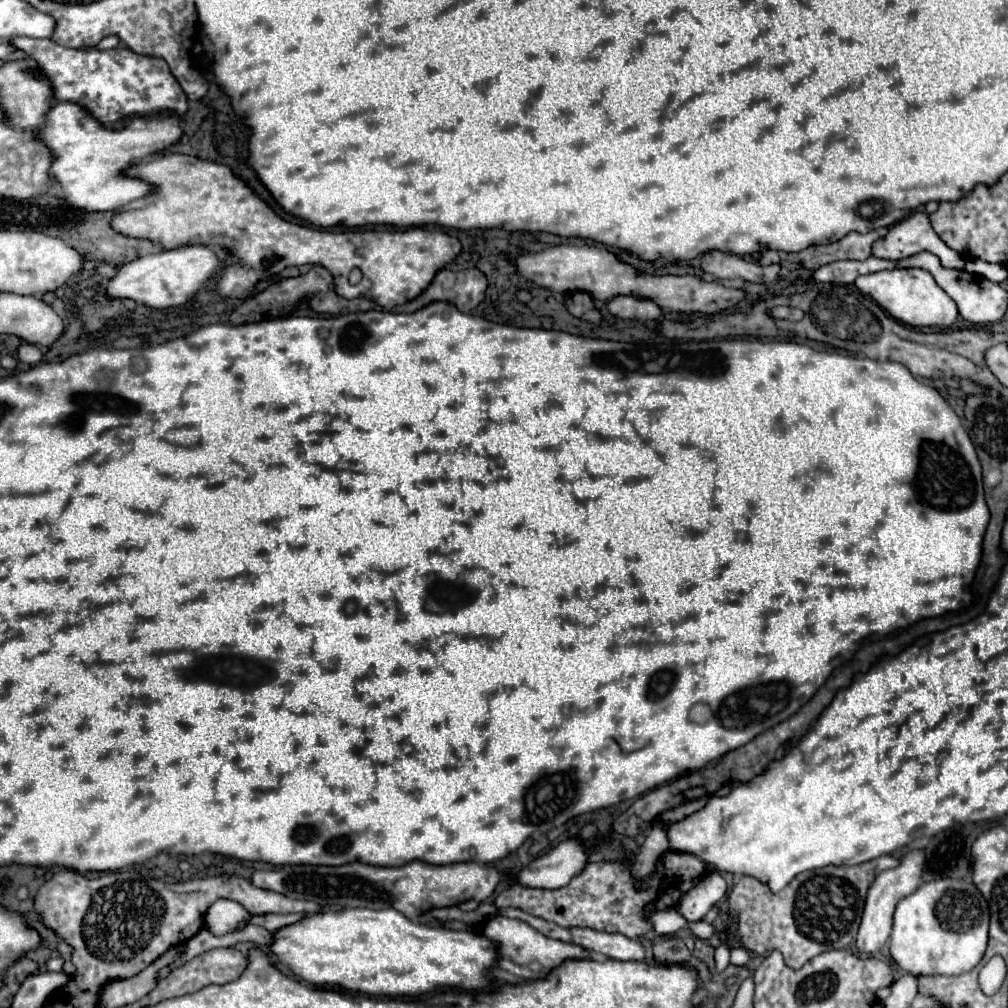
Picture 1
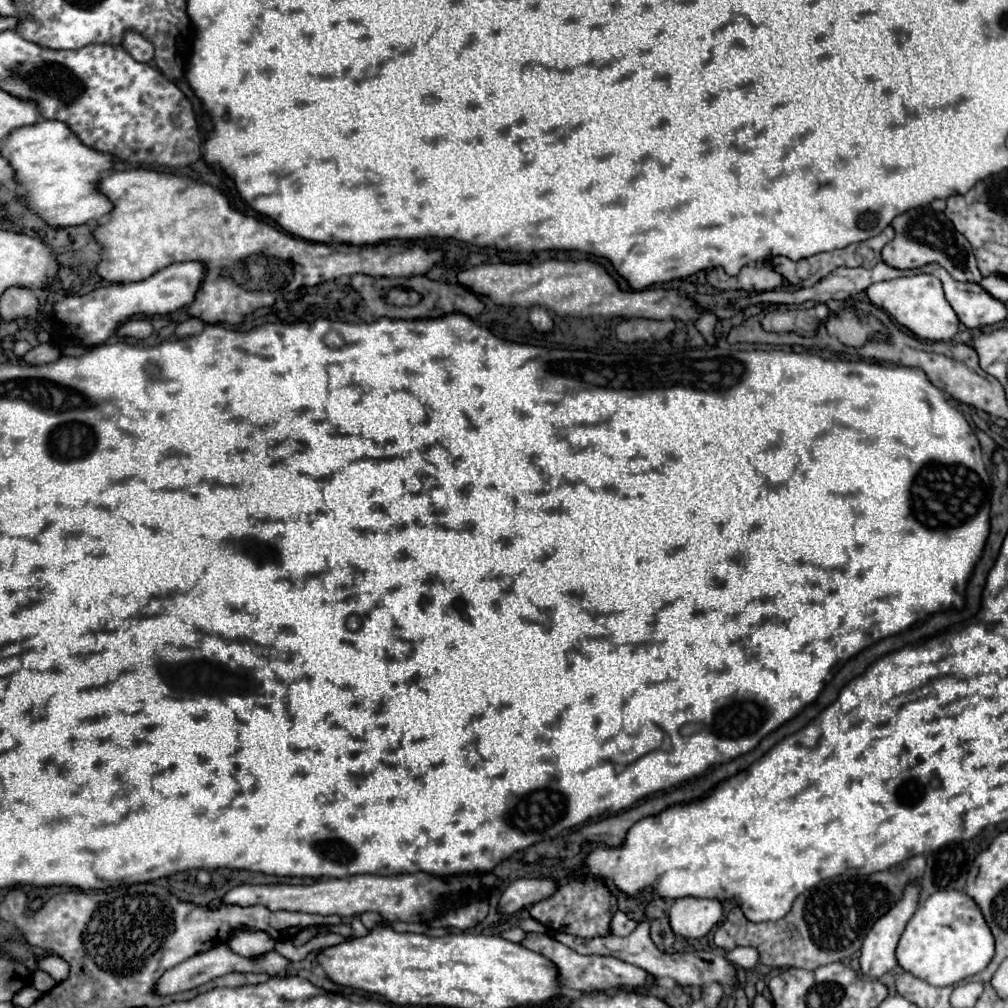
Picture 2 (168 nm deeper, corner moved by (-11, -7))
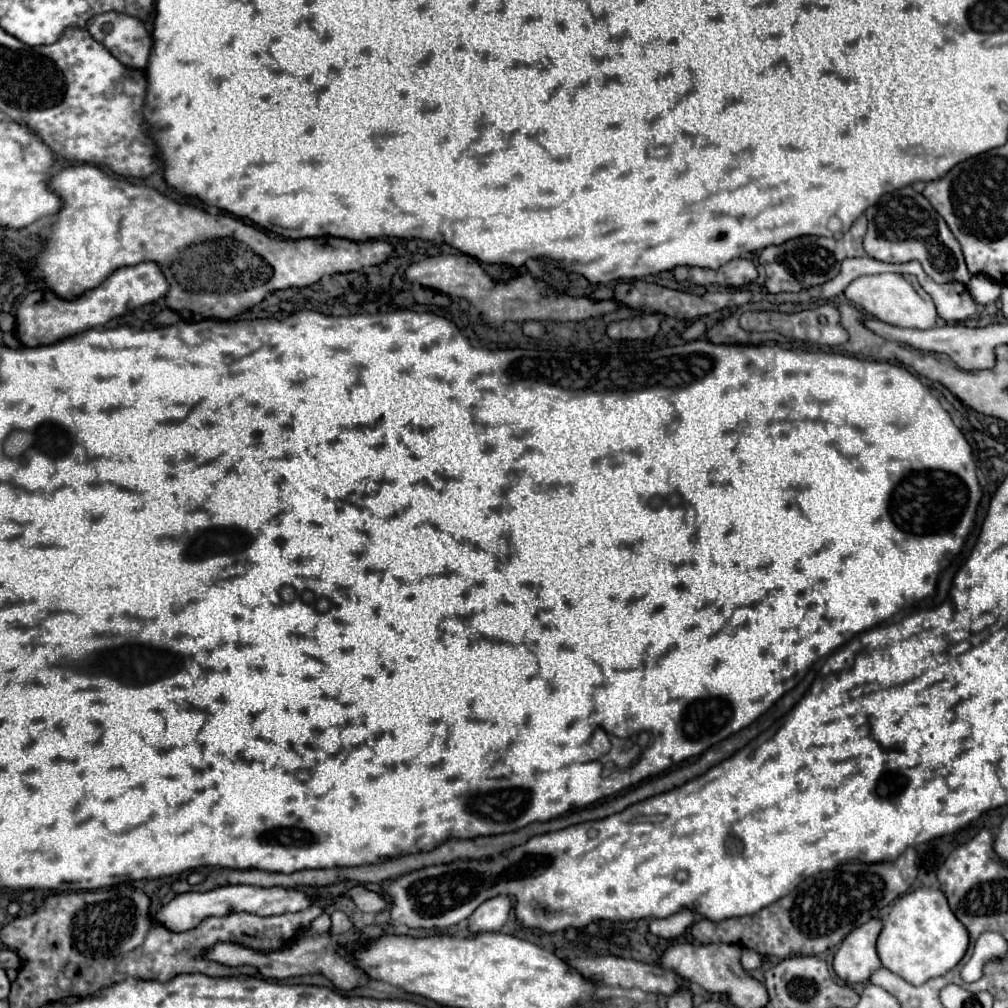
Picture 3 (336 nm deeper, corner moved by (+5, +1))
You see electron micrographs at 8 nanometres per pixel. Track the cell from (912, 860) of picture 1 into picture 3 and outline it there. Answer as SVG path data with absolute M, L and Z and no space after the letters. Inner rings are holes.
M880 919L856 927L840 945L834 955L834 971L846 983L866 981L872 971L880 969L880 957L876 953L876 939L882 931Z

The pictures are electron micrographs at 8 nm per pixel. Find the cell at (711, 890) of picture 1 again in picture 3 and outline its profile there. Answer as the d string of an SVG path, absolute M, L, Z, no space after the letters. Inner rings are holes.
M682 909L682 911L678 911L678 913L670 915L670 917L652 919L652 921L650 921L650 933L658 935L658 937L674 939L674 937L682 935L692 923L694 923L694 911Z

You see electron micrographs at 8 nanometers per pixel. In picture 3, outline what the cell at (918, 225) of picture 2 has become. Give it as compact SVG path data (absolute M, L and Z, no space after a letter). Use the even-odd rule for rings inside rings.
M902 187L890 195L884 195L874 207L866 211L868 233L864 237L864 249L872 259L884 263L906 263L918 259L924 271L938 283L948 281L970 281L970 271L966 269L960 243L944 223L944 219L936 213L936 209L928 203L928 199L916 193L912 187Z

